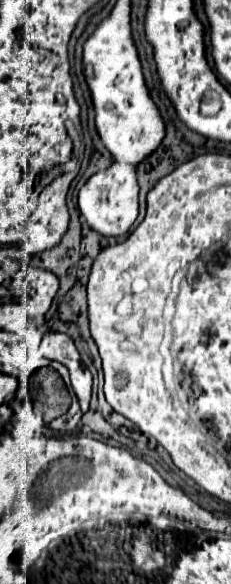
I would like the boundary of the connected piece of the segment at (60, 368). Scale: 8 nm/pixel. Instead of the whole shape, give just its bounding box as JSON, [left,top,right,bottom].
[47,361,78,401]

